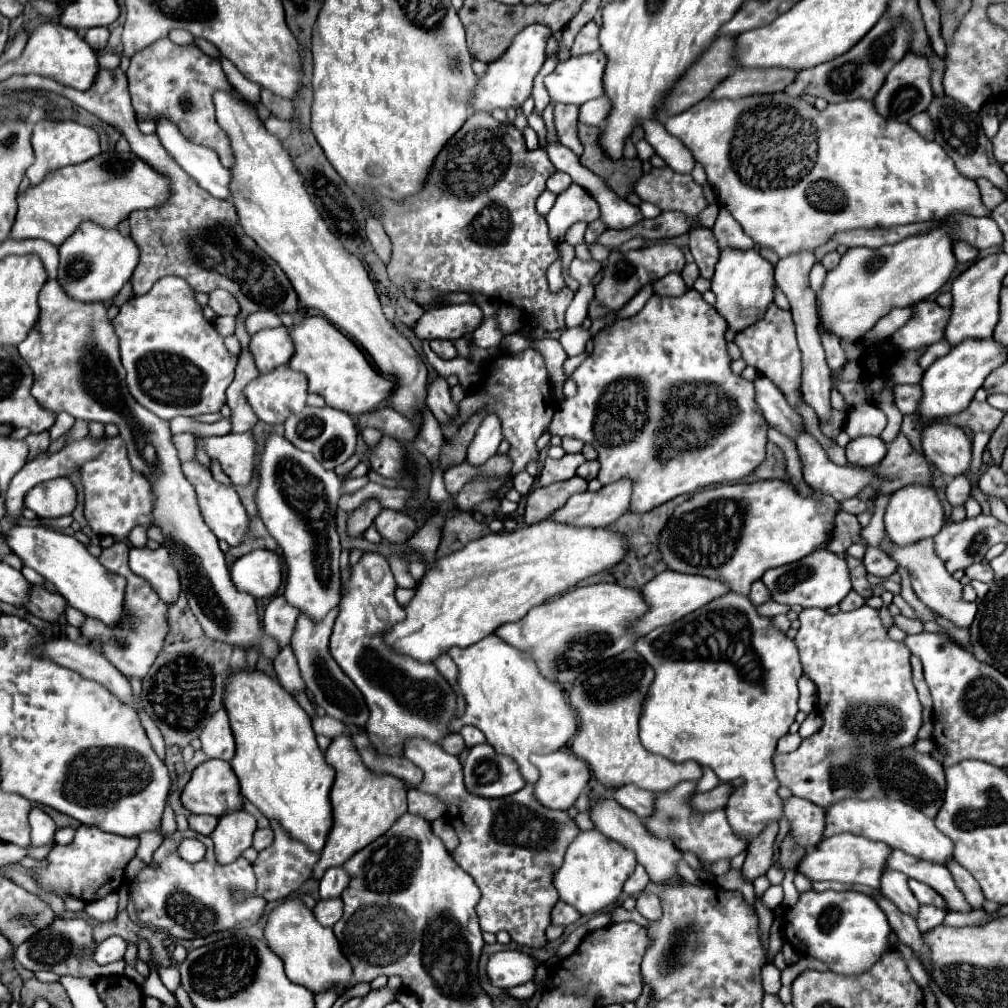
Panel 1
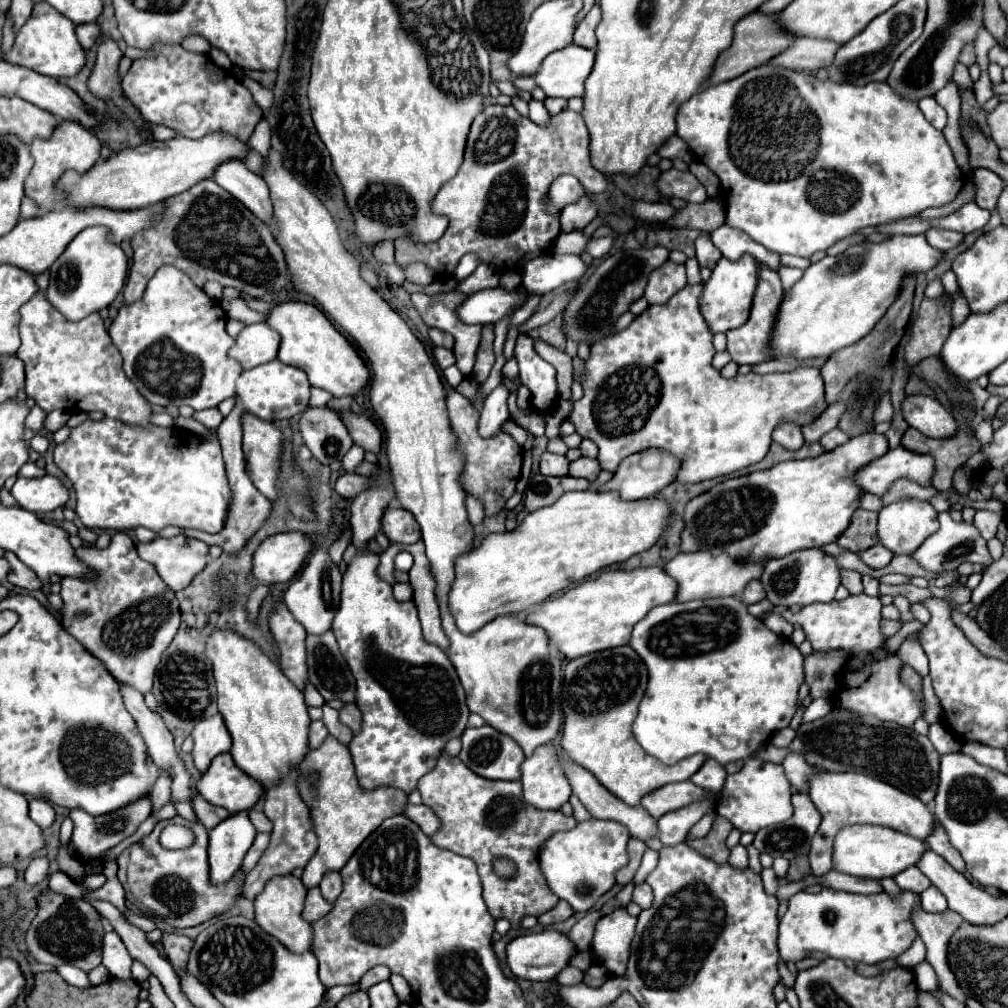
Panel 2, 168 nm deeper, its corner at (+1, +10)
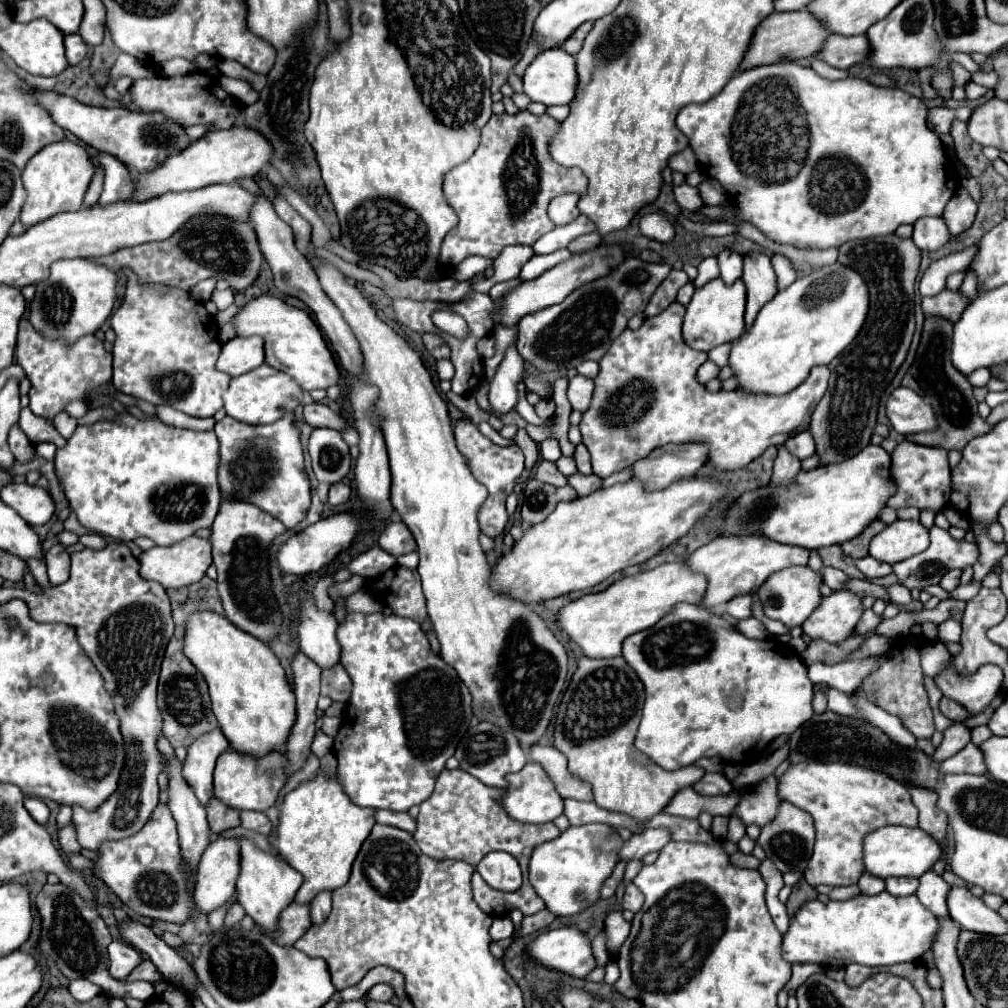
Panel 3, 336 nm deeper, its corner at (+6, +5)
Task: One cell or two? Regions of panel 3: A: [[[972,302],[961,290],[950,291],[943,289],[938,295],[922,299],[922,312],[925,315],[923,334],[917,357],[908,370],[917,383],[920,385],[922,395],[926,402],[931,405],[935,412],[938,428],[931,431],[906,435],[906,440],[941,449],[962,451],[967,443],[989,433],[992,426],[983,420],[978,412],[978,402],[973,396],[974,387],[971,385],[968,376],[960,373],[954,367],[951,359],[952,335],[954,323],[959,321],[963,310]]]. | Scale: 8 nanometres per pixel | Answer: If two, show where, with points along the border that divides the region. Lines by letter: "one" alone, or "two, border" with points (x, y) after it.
A: two, border (925, 316), (942, 316), (953, 323)

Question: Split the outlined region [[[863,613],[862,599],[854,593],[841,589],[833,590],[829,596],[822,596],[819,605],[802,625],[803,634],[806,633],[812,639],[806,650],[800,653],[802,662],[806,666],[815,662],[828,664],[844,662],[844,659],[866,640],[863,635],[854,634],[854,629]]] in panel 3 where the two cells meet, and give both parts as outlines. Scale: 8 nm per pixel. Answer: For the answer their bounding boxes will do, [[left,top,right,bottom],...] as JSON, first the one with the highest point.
[[802,589,863,644],[800,634,866,666]]

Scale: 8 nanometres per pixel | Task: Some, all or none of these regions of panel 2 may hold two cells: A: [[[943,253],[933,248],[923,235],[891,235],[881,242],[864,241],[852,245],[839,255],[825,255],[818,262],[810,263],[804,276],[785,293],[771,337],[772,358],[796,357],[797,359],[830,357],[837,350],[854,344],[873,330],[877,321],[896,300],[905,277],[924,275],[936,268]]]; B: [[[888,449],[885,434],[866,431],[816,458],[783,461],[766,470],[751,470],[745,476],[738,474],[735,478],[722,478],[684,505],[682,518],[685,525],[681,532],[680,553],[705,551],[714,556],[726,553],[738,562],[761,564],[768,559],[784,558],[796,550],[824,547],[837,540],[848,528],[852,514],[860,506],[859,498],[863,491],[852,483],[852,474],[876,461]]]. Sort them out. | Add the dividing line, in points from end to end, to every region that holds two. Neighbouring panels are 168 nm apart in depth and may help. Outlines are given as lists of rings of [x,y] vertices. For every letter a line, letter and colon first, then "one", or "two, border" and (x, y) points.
A: one
B: one

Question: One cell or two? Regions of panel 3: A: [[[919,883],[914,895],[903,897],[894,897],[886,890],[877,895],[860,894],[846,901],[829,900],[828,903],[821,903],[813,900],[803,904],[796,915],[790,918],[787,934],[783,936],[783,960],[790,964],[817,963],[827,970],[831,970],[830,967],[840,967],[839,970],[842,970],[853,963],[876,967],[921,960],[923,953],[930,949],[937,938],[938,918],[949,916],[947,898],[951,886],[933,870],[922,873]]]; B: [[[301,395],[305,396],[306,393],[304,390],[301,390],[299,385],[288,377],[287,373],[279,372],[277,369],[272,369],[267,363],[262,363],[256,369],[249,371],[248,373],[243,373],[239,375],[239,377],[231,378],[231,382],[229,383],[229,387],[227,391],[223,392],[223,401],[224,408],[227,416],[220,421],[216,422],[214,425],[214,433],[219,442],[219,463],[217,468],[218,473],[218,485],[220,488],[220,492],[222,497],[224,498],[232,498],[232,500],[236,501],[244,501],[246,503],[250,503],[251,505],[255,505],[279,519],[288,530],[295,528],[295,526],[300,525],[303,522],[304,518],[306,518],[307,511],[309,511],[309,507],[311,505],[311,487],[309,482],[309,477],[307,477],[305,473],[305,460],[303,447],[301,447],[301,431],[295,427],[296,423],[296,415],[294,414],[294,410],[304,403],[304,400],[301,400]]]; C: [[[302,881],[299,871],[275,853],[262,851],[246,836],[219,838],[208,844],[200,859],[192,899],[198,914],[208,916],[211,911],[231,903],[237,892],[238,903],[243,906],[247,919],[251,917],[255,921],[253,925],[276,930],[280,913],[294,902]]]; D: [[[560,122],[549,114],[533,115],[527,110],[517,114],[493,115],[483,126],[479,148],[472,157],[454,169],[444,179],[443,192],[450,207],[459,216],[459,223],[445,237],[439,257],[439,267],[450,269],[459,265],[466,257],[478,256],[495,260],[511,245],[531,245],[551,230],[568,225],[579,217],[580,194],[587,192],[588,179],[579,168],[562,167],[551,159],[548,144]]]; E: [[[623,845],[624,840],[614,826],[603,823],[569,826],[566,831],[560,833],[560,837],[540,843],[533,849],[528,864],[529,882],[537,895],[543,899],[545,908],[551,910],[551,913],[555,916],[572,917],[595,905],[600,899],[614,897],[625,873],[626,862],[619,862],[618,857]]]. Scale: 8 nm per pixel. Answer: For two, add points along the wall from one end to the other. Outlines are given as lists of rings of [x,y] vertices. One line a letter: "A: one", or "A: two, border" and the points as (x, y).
A: two, border (914, 894), (922, 904), (938, 917)
B: two, border (293, 412), (291, 411), (273, 422), (259, 424), (243, 422), (232, 416), (227, 416)
C: two, border (238, 838), (239, 869), (235, 881), (236, 891)
D: two, border (579, 194), (575, 192), (559, 194), (548, 203), (547, 214), (556, 225)
E: two, border (618, 861), (599, 889), (600, 898)

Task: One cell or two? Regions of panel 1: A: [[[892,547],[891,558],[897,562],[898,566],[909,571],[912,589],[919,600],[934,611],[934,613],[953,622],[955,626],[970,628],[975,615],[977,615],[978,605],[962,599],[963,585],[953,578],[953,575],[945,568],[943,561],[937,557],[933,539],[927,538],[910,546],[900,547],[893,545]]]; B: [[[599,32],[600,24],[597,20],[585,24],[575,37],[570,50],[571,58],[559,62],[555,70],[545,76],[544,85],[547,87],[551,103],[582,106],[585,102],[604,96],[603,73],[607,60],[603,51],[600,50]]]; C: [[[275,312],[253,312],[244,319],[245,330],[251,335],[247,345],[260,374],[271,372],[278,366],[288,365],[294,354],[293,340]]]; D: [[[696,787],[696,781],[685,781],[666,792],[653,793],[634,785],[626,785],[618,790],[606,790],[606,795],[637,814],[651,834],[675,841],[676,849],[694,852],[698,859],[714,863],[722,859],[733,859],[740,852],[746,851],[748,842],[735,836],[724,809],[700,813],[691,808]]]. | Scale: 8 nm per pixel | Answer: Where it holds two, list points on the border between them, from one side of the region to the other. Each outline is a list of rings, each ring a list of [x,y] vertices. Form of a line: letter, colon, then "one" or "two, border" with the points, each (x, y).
A: one
B: two, border (599, 50), (581, 55), (571, 55)
C: two, border (281, 325), (272, 328), (262, 328), (251, 335)
D: two, border (658, 793), (655, 799), (654, 810), (642, 819)

